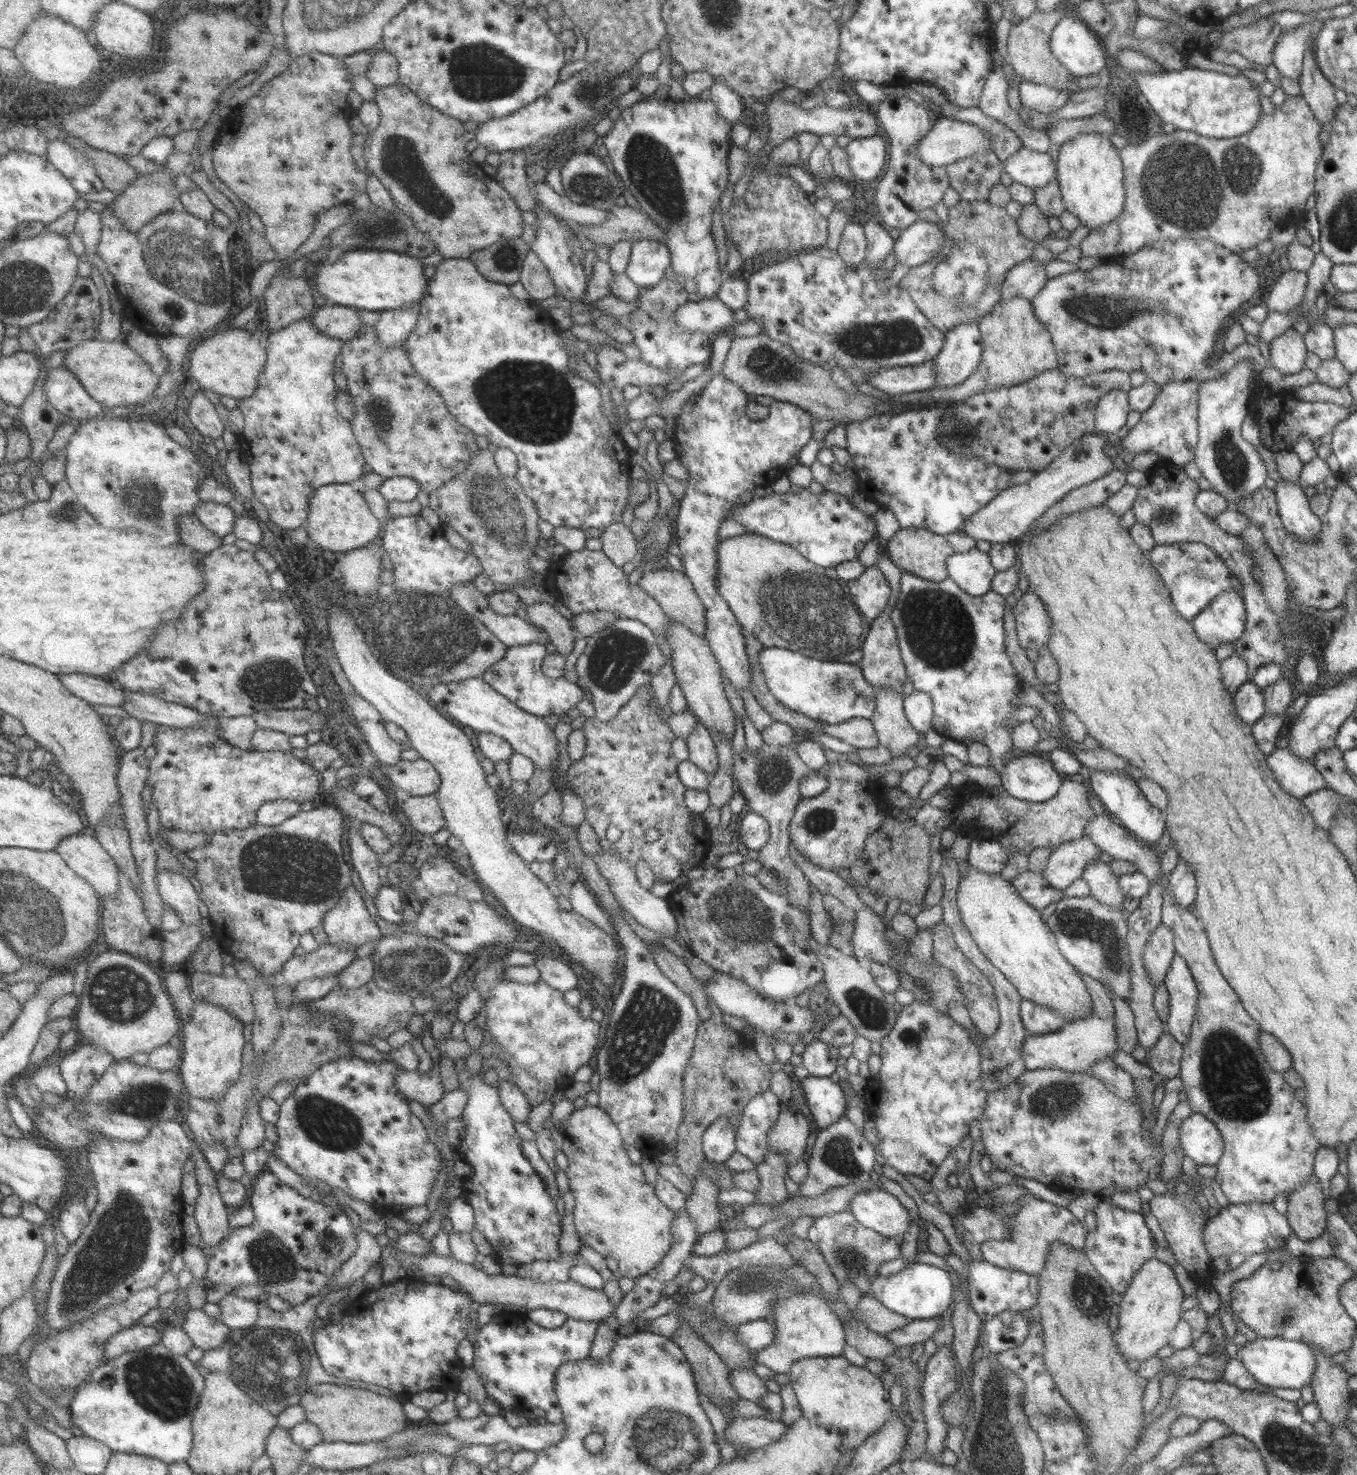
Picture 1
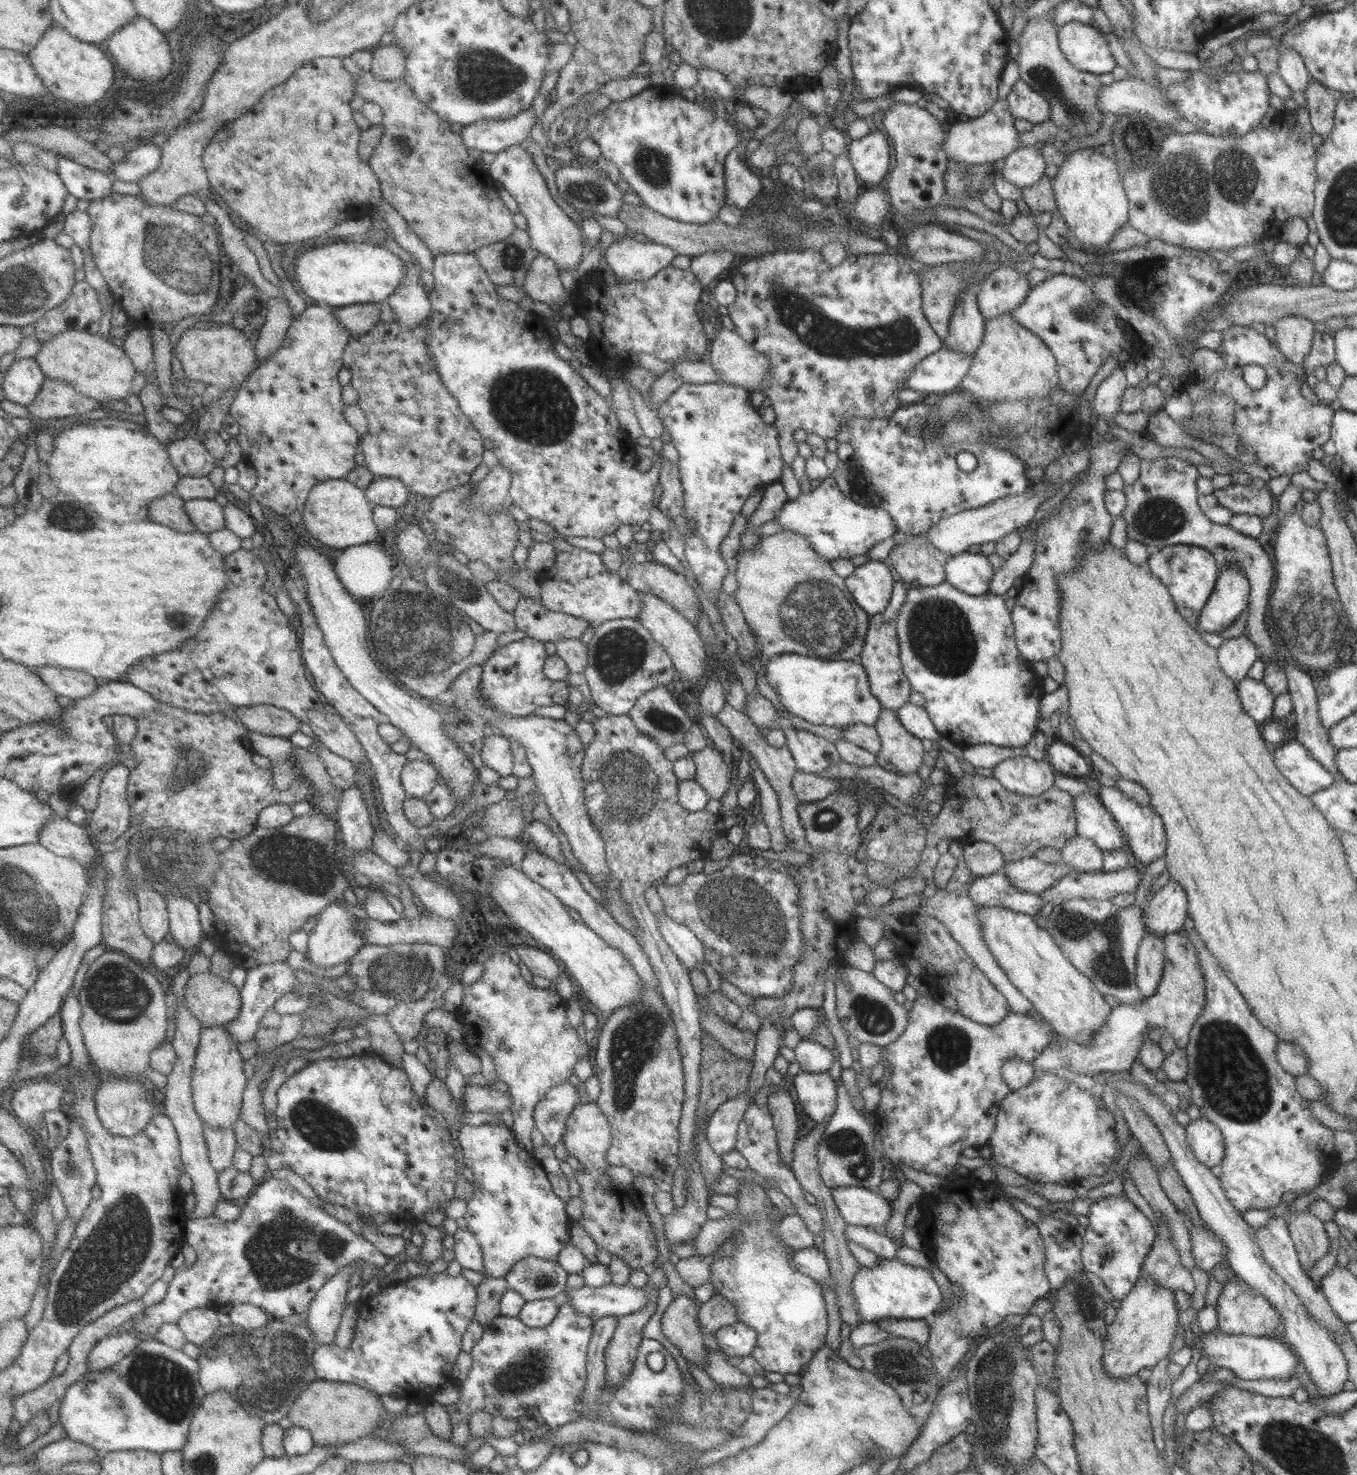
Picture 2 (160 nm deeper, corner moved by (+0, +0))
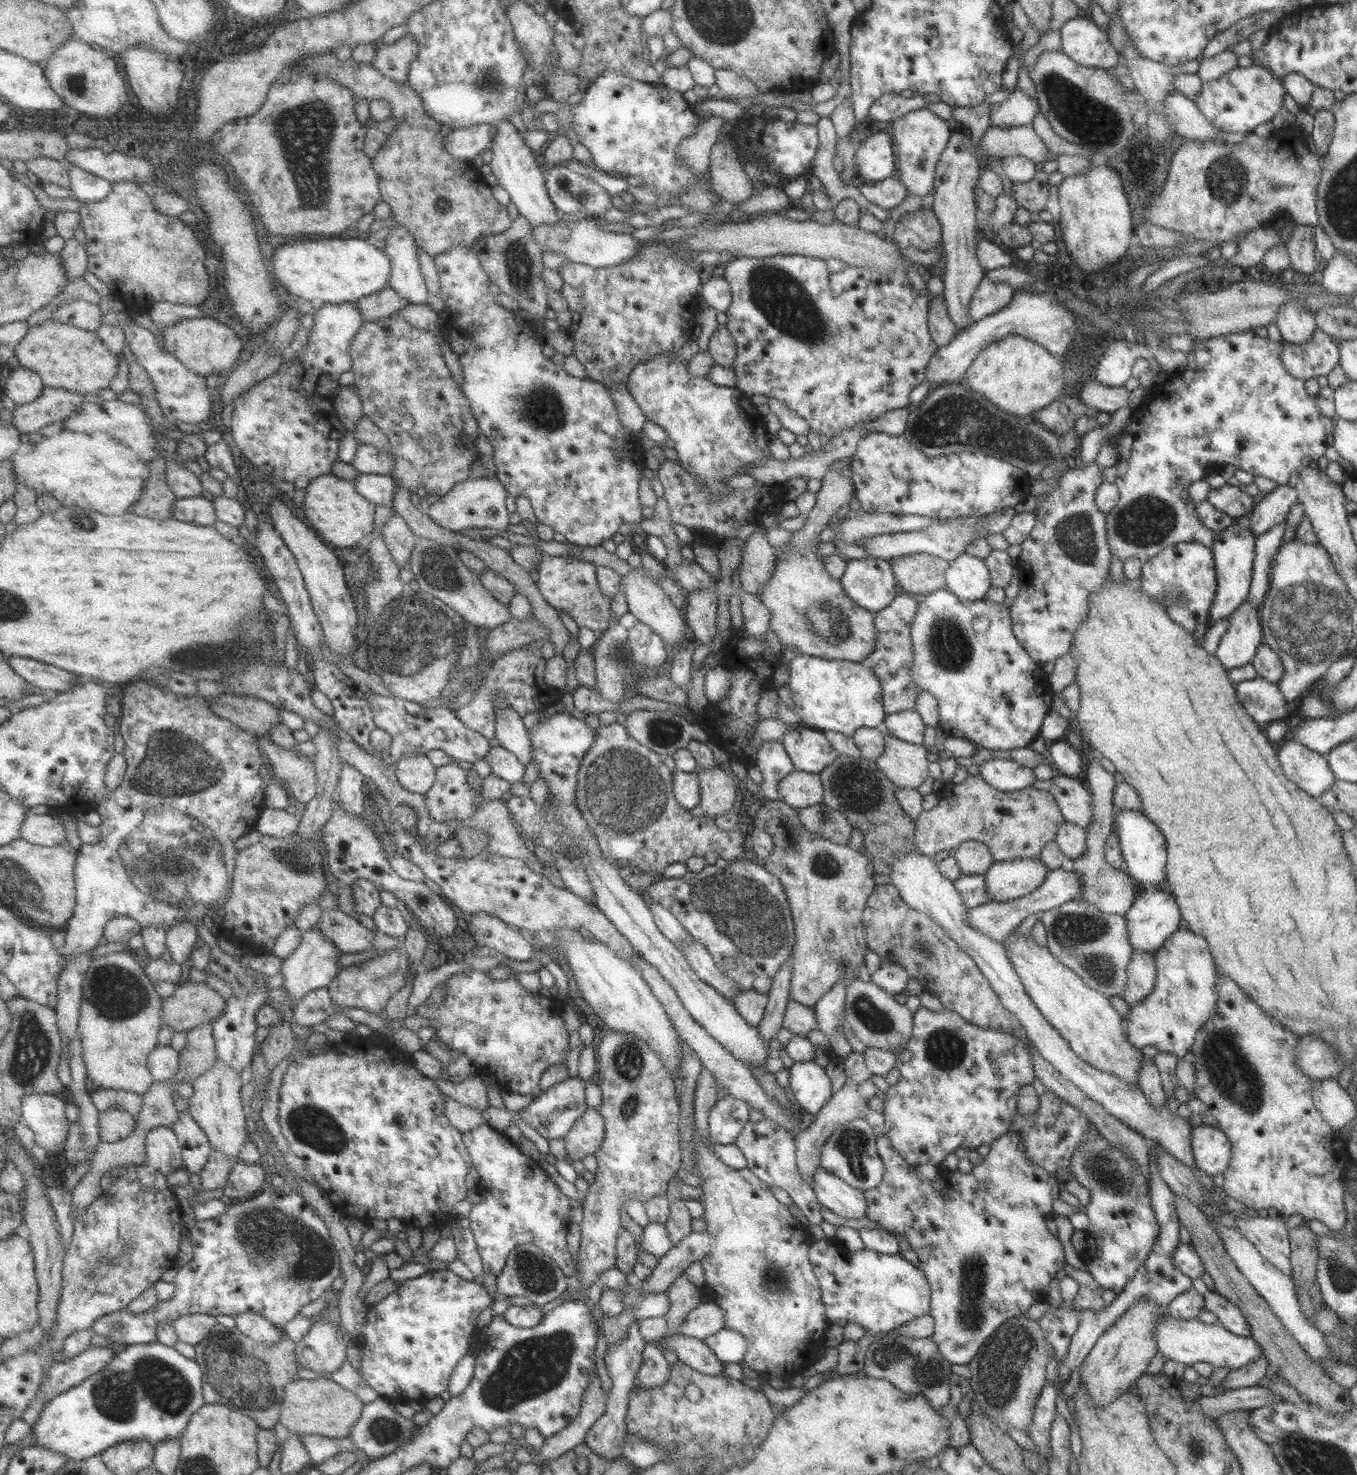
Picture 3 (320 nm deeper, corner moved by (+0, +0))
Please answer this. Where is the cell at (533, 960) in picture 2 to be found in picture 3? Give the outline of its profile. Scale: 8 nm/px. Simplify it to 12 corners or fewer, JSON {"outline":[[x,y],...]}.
{"outline":[[478,913],[467,926],[480,946],[529,960],[529,938],[500,918]]}

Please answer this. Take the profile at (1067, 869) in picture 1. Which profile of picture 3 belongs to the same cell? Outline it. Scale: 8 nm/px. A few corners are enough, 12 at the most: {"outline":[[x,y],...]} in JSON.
{"outline":[[1039,858],[993,861],[982,877],[989,899],[1036,890],[1047,871]]}

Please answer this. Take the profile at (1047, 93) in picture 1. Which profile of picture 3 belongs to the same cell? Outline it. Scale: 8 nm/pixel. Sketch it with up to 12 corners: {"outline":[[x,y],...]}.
{"outline":[[1017,86],[989,107],[993,126],[1025,126],[1039,111]]}

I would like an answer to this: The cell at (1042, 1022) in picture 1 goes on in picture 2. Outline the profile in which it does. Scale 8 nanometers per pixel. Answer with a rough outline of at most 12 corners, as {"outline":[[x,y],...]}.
{"outline":[[920,990],[885,1047],[887,1158],[943,1177],[990,1141],[1001,1066],[1056,1036]]}

